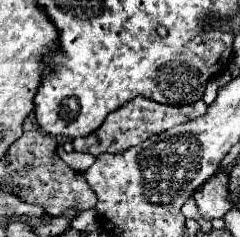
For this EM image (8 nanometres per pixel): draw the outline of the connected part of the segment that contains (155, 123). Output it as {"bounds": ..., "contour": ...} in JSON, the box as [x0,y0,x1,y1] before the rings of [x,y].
{"bounds":[72,96,206,156],"contour":[[[138,96],[138,98],[130,100],[128,104],[124,104],[122,108],[118,108],[116,112],[112,112],[106,118],[106,122],[94,134],[84,136],[84,138],[76,138],[76,140],[72,140],[72,144],[74,144],[76,152],[86,152],[86,154],[92,154],[92,156],[122,154],[122,150],[128,150],[130,146],[138,146],[140,142],[148,140],[150,136],[160,134],[164,130],[170,130],[178,124],[196,120],[202,114],[206,114],[204,100],[200,100],[196,104],[190,104],[190,106],[166,106],[166,104],[158,104],[158,102],[152,102],[148,98]]]}

